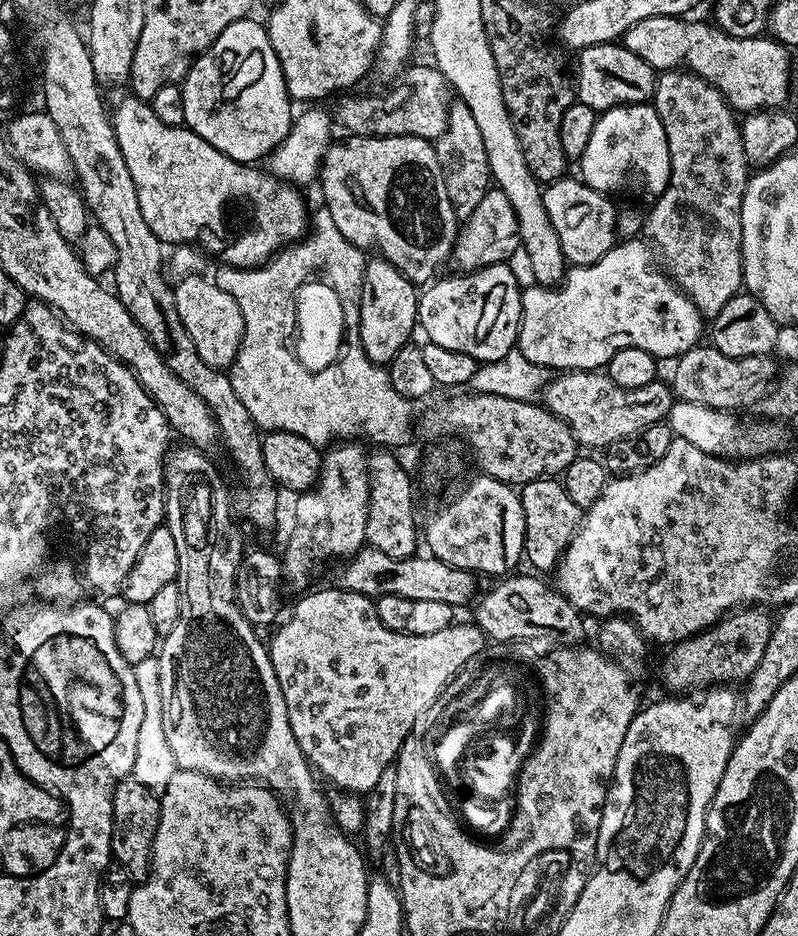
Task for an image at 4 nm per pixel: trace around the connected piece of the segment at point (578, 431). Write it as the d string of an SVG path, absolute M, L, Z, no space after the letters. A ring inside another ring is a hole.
M564 370L553 375L542 389L543 407L558 418L562 418L562 422L566 422L570 426L577 445L584 447L585 444L588 447L585 449L588 450L596 450L592 448L607 449L608 445L618 442L630 434L638 434L646 426L667 421L668 411L672 409L673 403L671 387L665 381L663 384L663 379L658 378L646 386L638 386L638 390L626 390L622 386L618 386L618 382L610 379L607 371L604 370L590 372Z

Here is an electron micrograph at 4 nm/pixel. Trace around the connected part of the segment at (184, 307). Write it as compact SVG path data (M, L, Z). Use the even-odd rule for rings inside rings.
M207 275L187 276L174 284L174 302L178 306L178 318L182 318L182 326L186 326L186 334L194 342L194 350L206 362L206 366L221 370L231 369L244 333L242 310L238 310L238 302L217 286L215 279Z

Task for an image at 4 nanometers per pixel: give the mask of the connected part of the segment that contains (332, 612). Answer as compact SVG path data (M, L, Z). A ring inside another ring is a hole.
M339 586L320 588L317 592L311 592L304 594L309 594L309 596L302 597L293 606L288 621L273 634L272 644L270 640L267 645L268 657L272 659L278 686L282 686L282 698L286 698L286 714L290 722L290 730L309 764L325 781L328 779L336 784L334 786L337 789L353 794L367 794L374 790L378 778L382 775L382 770L385 770L386 766L396 763L396 755L400 753L404 739L410 734L410 730L416 719L422 714L422 710L426 710L426 706L434 706L434 698L438 698L438 694L442 694L442 690L456 677L458 670L462 670L462 666L466 666L466 662L470 662L470 658L474 658L474 654L478 654L478 650L486 647L486 637L484 631L475 622L468 622L468 624L453 622L446 630L438 630L438 634L402 634L390 630L390 626L386 626L382 622L382 618L378 618L378 610L373 597L354 594Z

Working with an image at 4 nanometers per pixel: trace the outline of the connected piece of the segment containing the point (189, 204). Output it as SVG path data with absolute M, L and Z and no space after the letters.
M125 94L116 104L116 109L111 109L112 125L114 134L118 138L118 146L122 150L122 158L126 158L126 167L130 169L130 178L134 178L134 190L138 190L138 206L142 206L142 218L146 218L146 226L154 230L154 234L161 242L168 246L177 244L191 244L199 246L209 257L217 256L220 262L223 262L229 268L258 268L271 260L281 248L301 239L310 228L310 208L304 205L304 196L299 187L288 183L287 180L280 180L273 176L271 172L260 166L250 164L239 164L238 161L232 160L226 154L214 150L206 138L198 138L191 128L181 126L166 126L166 122L158 119L158 114L154 114L151 103L147 100L140 100L138 97Z

